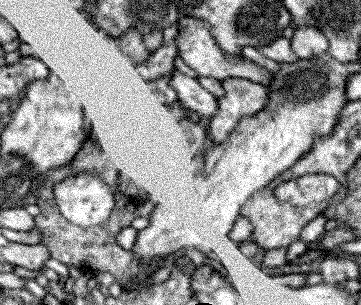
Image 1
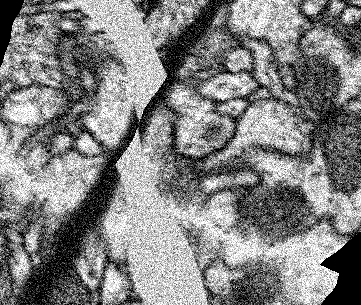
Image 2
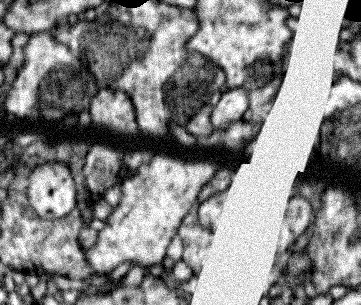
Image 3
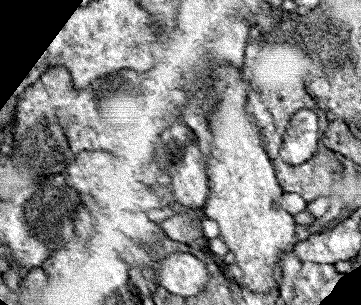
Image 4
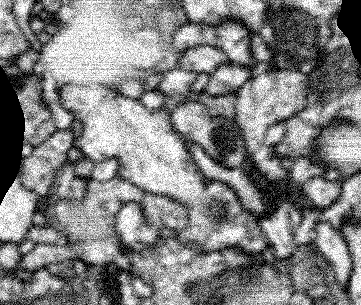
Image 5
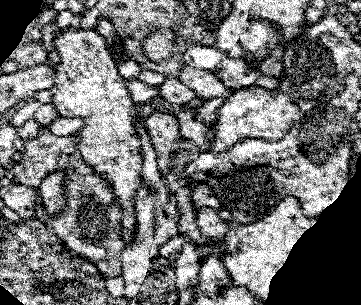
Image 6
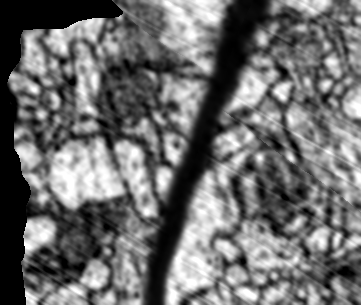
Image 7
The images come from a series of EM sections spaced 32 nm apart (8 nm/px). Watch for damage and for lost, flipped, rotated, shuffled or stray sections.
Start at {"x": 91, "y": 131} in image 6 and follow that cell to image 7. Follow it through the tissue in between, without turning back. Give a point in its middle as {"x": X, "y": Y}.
{"x": 180, "y": 261}

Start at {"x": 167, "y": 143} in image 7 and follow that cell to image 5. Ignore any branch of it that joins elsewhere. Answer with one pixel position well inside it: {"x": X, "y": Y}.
{"x": 227, "y": 78}

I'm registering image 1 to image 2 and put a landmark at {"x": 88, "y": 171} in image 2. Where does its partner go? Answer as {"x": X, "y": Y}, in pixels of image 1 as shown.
{"x": 268, "y": 218}

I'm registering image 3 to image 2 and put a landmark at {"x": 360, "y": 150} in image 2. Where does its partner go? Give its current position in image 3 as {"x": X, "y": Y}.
{"x": 108, "y": 35}

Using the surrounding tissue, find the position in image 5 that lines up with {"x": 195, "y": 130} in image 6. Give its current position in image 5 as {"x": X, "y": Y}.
{"x": 219, "y": 101}

